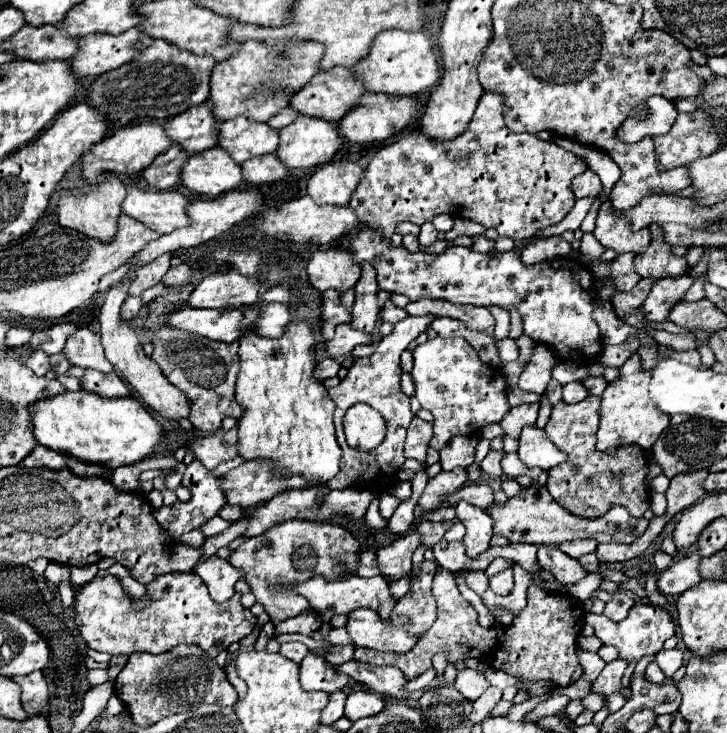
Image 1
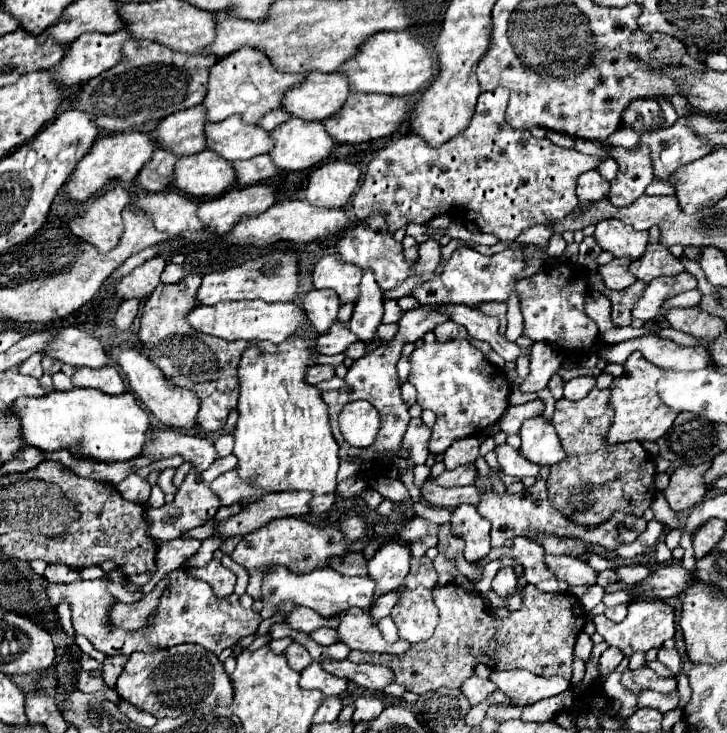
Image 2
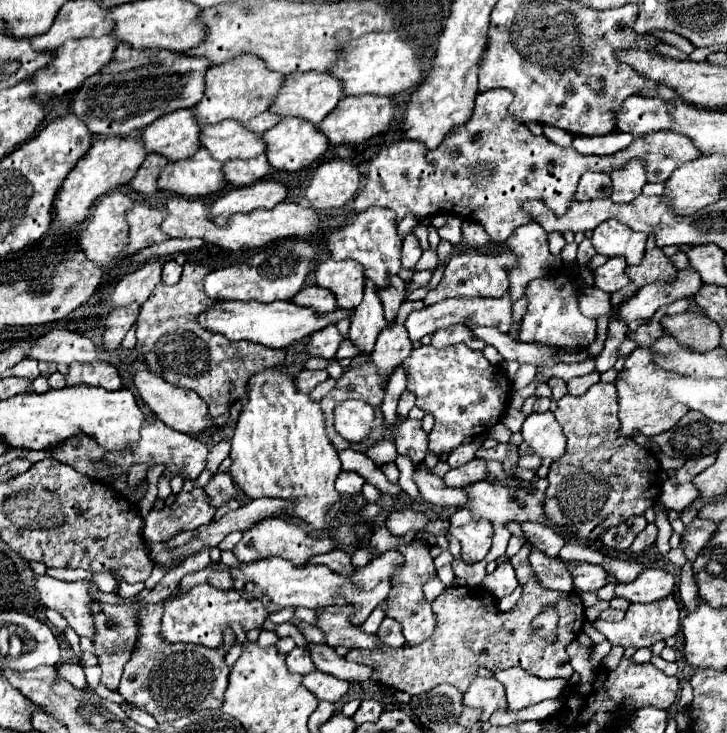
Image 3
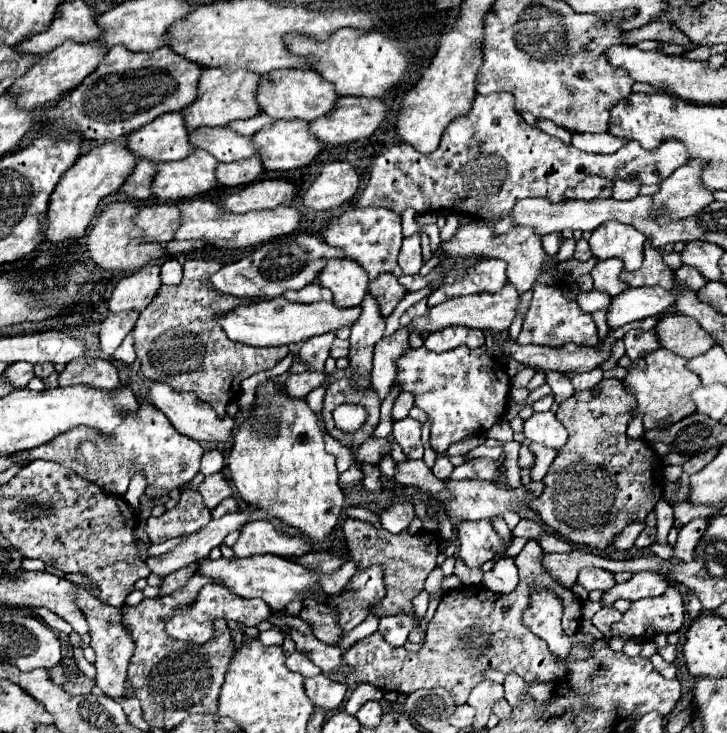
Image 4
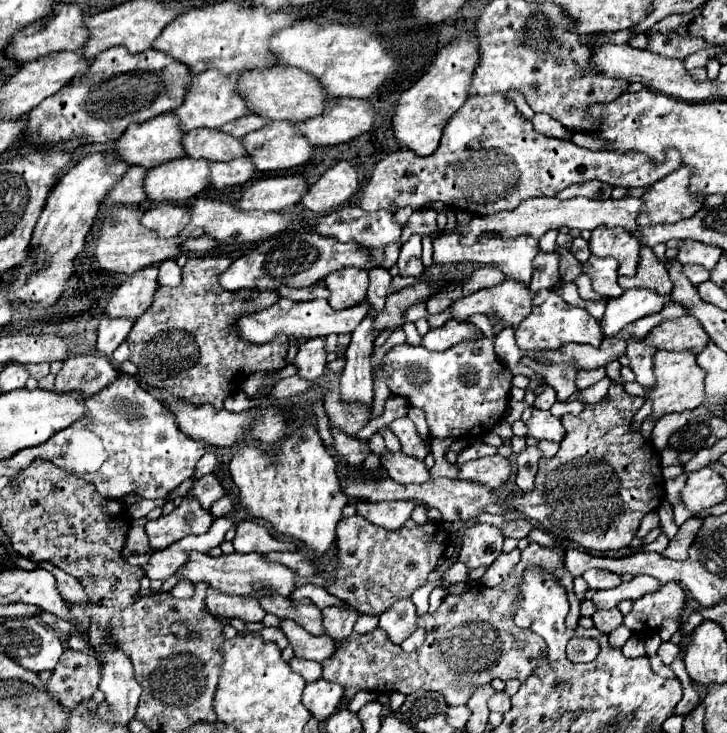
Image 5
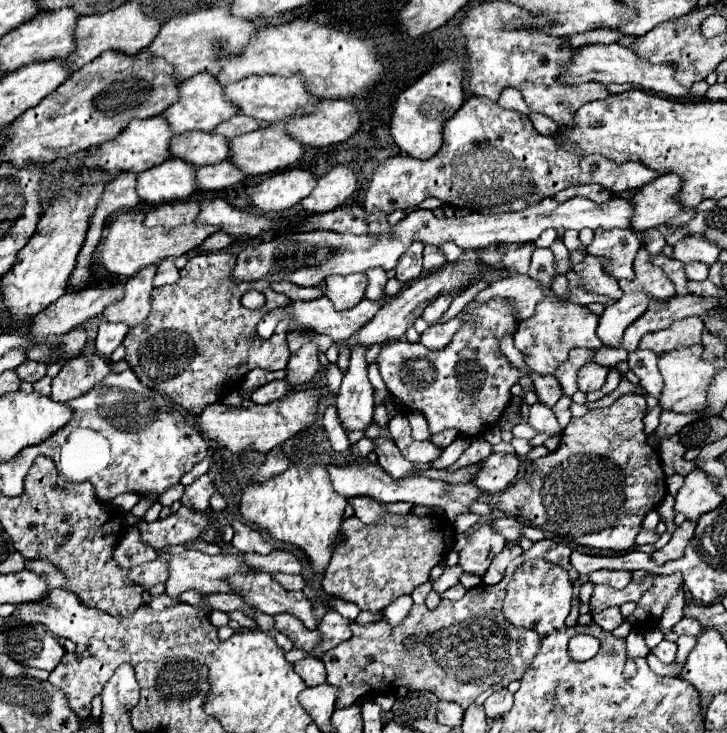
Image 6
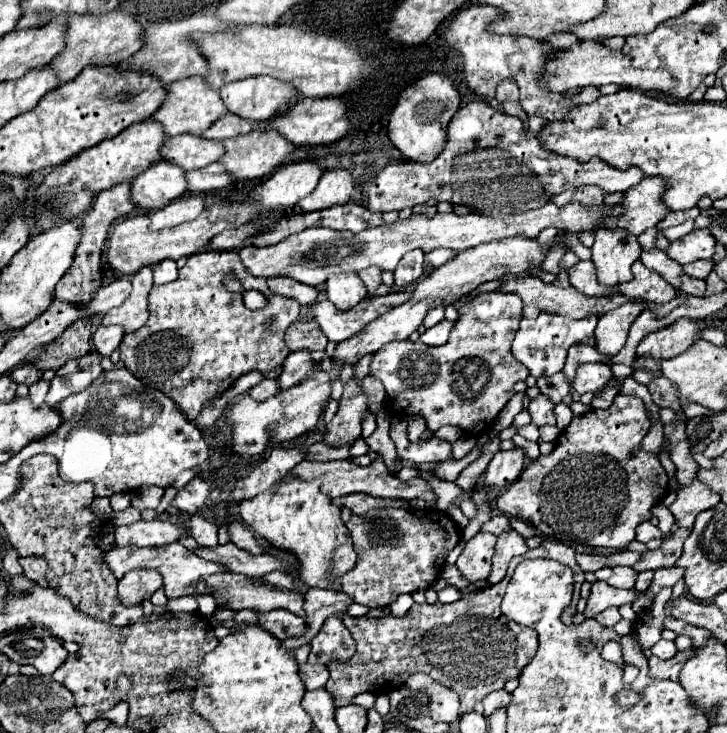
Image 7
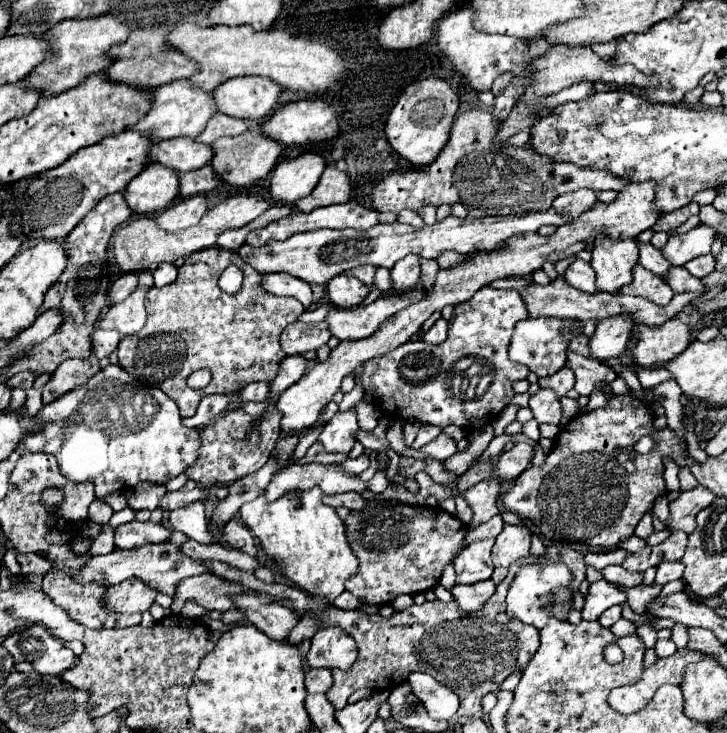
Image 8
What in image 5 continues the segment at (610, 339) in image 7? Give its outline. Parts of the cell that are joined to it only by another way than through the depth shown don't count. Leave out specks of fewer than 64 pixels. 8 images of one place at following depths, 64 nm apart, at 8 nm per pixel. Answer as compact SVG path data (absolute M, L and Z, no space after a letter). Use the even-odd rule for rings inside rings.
M650 288L626 290L622 296L612 298L606 304L606 312L600 322L604 336L614 336L626 324L660 312L666 302L670 302L670 296L662 296Z

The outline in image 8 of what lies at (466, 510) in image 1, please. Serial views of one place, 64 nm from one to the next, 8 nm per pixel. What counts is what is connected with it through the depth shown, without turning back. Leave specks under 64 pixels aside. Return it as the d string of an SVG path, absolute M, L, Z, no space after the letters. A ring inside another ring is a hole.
M494 538L476 540L468 544L454 560L456 582L458 584L474 584L480 580L488 580L492 576L494 564L490 558L494 546Z

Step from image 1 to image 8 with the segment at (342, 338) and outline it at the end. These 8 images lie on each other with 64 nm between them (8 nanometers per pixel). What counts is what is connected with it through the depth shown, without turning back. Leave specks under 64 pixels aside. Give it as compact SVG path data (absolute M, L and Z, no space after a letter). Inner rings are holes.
M300 354L286 356L280 364L280 374L270 384L270 396L268 398L278 398L288 386L296 384L304 376L306 366L308 366L308 360L304 356L300 356Z

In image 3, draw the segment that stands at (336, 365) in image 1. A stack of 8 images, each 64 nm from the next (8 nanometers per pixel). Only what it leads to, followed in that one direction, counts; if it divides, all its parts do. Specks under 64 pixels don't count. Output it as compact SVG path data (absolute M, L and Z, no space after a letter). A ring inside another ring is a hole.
M302 370L296 378L296 386L300 386L302 390L312 390L316 384L324 382L328 378L326 370Z

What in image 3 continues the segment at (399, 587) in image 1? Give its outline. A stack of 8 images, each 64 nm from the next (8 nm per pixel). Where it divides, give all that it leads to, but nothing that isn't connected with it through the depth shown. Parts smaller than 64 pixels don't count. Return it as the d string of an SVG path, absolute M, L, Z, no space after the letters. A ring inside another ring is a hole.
M384 600L380 606L376 606L376 610L374 610L361 625L362 628L367 628L368 634L377 633L382 620L386 618L386 608L384 608L384 606L386 606L386 600Z

